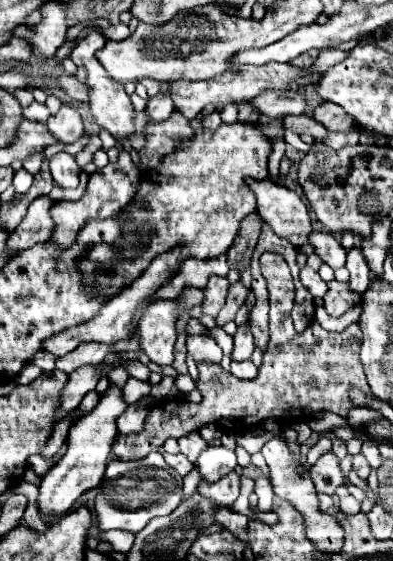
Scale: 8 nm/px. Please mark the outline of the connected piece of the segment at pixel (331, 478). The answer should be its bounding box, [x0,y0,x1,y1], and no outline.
[311,453,345,495]

